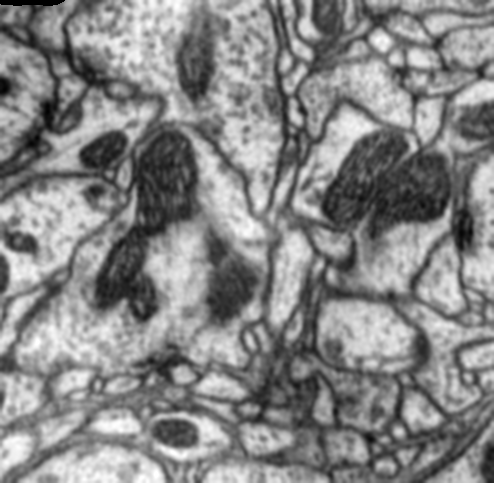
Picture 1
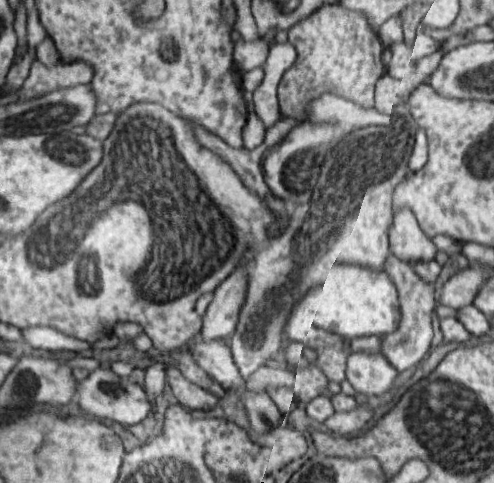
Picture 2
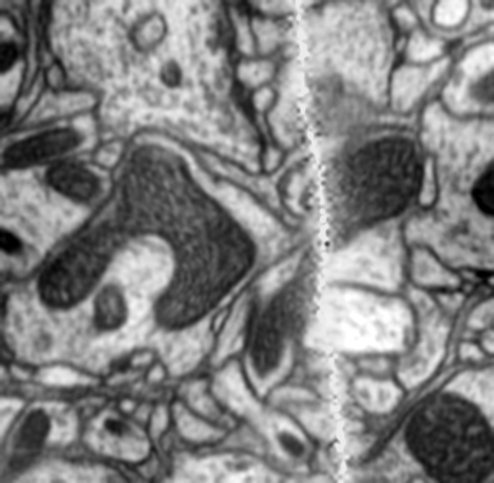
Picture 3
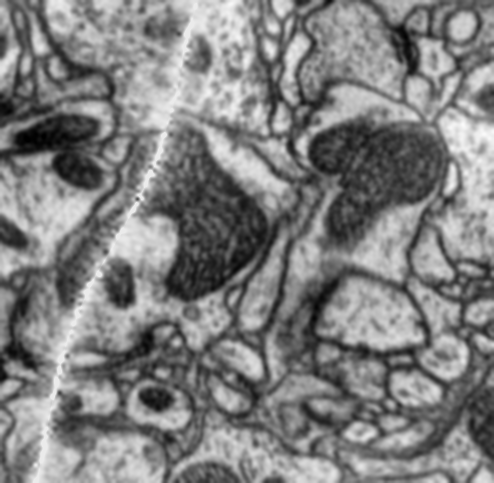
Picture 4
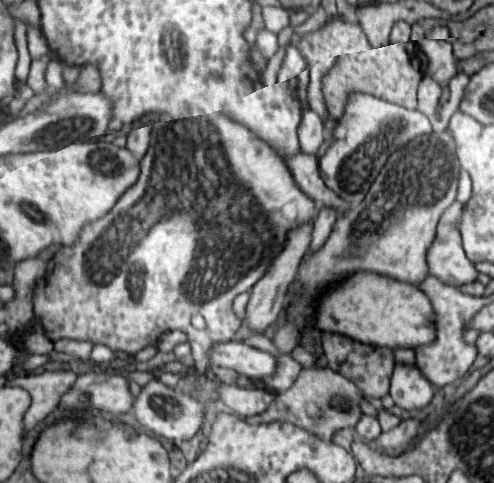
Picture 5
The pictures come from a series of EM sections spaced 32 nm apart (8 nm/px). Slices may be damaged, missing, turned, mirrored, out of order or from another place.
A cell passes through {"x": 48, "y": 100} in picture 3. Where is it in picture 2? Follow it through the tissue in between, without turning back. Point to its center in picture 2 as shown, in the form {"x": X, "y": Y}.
{"x": 44, "y": 79}

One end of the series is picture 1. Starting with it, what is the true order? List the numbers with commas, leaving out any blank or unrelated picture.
1, 5, 4, 2, 3

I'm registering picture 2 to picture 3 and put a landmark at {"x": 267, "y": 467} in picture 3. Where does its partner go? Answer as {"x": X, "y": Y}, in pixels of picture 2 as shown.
{"x": 244, "y": 439}

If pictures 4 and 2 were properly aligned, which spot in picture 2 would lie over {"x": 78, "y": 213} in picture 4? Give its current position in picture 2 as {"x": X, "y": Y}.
{"x": 60, "y": 184}

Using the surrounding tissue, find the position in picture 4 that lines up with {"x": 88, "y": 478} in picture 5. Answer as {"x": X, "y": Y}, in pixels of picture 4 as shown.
{"x": 77, "y": 482}

